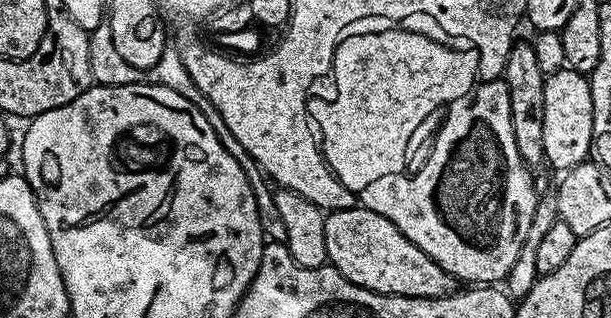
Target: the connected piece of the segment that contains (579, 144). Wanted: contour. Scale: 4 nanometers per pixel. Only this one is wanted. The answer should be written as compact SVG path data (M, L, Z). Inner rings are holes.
M564 66L556 73L544 79L544 153L545 162L551 163L558 173L571 171L576 165L587 162L591 158L594 145L594 106L592 105L592 89L587 76L576 73L572 68Z

